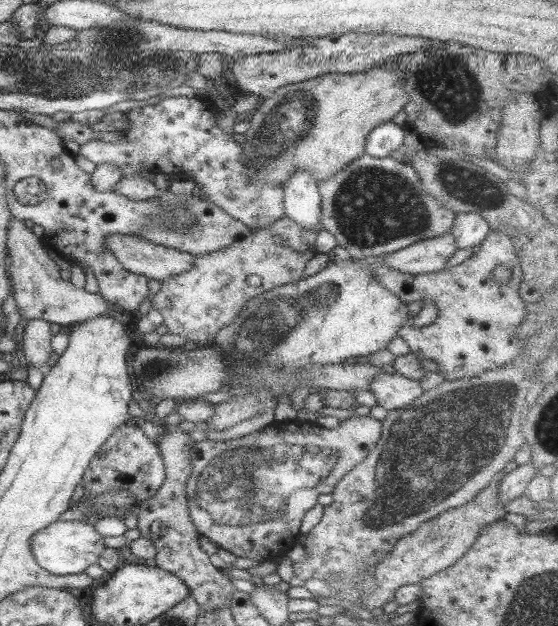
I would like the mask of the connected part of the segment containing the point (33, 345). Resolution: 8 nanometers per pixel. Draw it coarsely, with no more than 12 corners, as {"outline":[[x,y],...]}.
{"outline":[[50,324],[23,325],[22,353],[27,367],[49,369]]}

